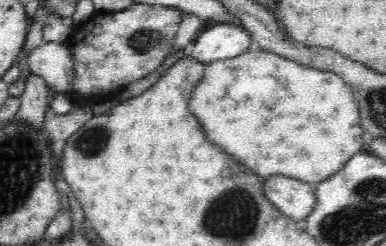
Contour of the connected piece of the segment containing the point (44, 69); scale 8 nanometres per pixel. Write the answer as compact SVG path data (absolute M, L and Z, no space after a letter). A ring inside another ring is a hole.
M43 42L27 55L27 59L32 74L40 76L45 81L45 85L53 89L55 93L66 93L67 84L71 83L71 75L73 74L71 55L68 53L66 45Z

